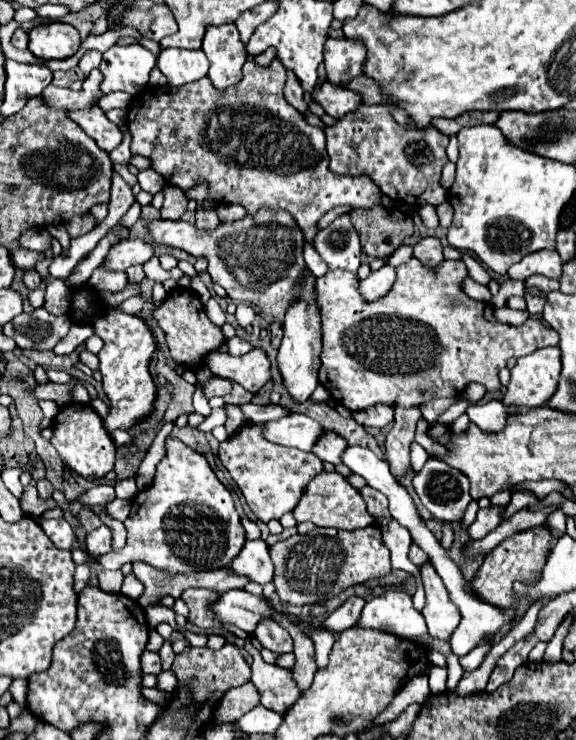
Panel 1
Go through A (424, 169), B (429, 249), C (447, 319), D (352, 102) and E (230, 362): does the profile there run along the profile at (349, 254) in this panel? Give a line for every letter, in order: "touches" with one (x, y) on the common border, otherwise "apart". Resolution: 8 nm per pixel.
A: apart
B: apart
C: touches (343, 270)
D: apart
E: apart

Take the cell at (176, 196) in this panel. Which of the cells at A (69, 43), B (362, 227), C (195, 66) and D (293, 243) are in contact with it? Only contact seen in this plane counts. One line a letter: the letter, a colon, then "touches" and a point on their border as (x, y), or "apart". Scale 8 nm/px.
A: apart
B: apart
C: apart
D: touches (169, 219)

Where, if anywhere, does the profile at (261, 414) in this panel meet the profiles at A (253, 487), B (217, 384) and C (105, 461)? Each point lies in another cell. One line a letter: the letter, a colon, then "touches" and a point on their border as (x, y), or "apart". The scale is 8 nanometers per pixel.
A: touches (255, 422)
B: apart
C: apart

